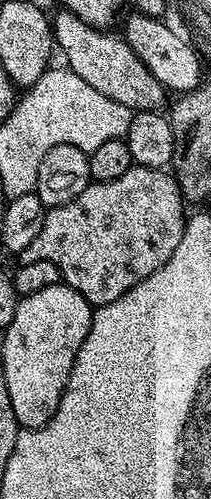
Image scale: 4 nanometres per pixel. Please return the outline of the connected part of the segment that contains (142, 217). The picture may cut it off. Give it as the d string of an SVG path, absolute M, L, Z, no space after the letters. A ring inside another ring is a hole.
M133 165L117 180L91 181L84 192L68 200L68 204L49 207L44 228L40 228L40 236L28 244L20 258L22 262L52 260L60 272L62 282L80 292L80 296L88 299L91 307L97 308L124 296L124 292L140 284L140 280L152 276L156 268L167 262L172 252L176 252L180 236L184 236L187 217L188 206L173 173Z

